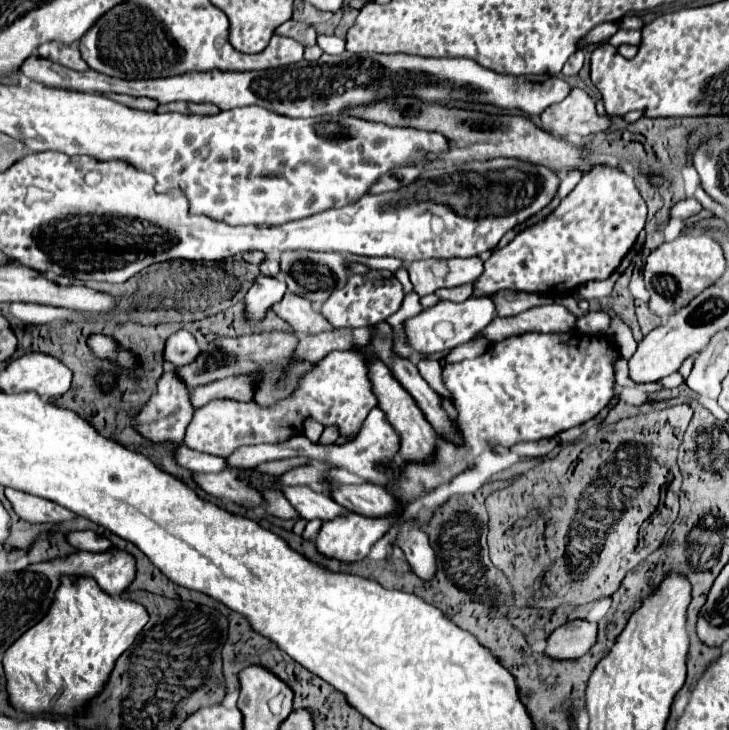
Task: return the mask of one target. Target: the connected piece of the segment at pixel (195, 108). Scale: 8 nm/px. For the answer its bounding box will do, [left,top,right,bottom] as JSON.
[186,104,220,114]

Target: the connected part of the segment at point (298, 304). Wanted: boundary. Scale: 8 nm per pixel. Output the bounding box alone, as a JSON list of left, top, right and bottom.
[272,292,334,334]

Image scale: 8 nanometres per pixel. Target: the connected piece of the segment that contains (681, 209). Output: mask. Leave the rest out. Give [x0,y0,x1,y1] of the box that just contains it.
[670,198,702,220]

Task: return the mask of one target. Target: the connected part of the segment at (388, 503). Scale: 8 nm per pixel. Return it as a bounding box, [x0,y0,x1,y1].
[330,480,396,516]

